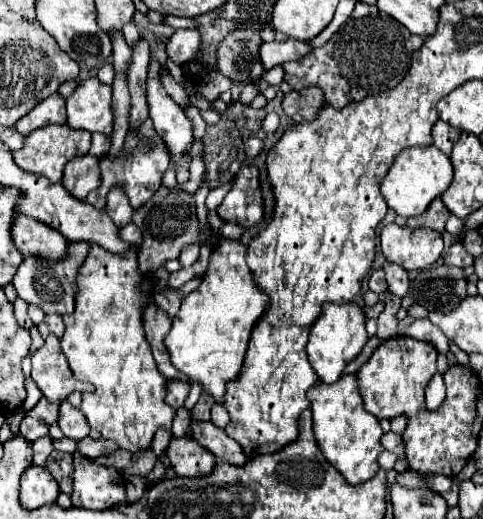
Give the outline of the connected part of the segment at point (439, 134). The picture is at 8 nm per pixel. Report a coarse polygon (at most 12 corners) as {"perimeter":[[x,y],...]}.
{"perimeter":[[438,119],[432,137],[442,153],[450,155],[460,131]]}

